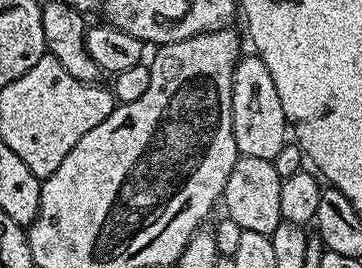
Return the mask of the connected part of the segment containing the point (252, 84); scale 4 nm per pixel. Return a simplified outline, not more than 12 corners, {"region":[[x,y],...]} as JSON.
{"region":[[248,54],[233,74],[240,156],[274,161],[289,125],[273,74]]}

